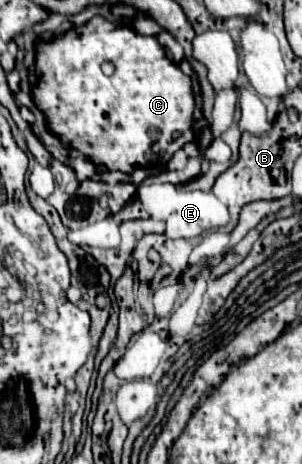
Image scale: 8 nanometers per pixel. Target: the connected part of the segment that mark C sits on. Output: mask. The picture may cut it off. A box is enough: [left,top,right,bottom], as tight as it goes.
[34,16,194,174]

